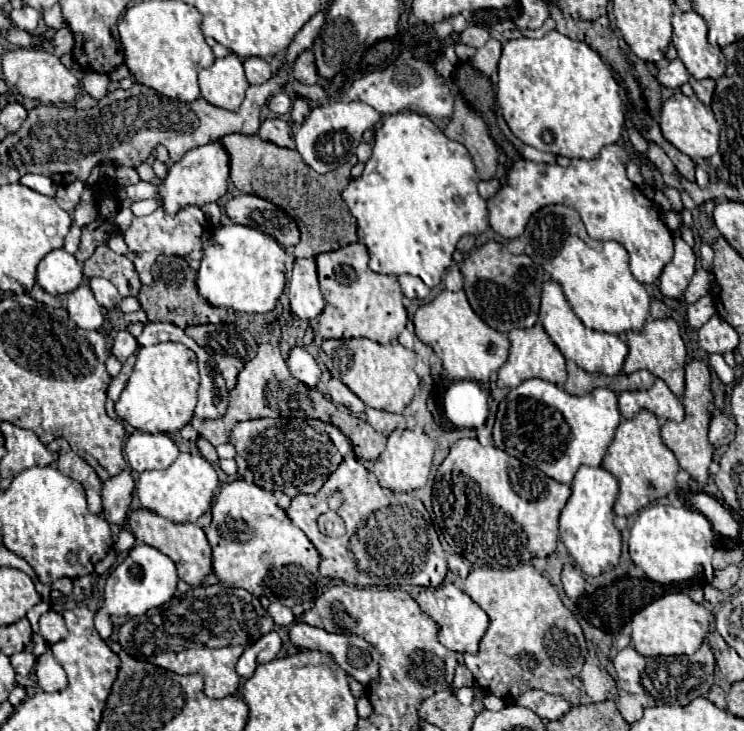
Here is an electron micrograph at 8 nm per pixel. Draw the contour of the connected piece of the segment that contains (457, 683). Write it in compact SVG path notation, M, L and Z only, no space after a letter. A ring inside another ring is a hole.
M460 664L456 668L456 676L454 676L454 682L452 682L452 690L458 690L462 686L474 686L474 676L472 676L472 672L464 664Z

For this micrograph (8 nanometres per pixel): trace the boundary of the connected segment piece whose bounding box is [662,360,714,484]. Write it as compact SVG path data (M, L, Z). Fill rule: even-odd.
M692 360L686 364L686 390L684 390L684 408L686 408L686 418L676 424L676 422L666 422L662 426L662 440L664 444L674 452L678 458L678 464L682 470L686 470L698 484L706 484L708 480L708 466L712 462L712 446L708 442L708 424L710 424L710 406L714 402L714 396L710 392L710 370L704 362Z

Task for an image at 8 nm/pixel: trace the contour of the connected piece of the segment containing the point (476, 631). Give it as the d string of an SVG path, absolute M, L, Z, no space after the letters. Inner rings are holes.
M442 584L436 588L424 588L418 598L416 598L418 606L432 618L436 620L436 624L440 626L438 630L438 640L454 652L470 652L476 654L478 652L478 644L480 638L484 636L486 628L488 628L488 614L462 590L458 590L454 584Z

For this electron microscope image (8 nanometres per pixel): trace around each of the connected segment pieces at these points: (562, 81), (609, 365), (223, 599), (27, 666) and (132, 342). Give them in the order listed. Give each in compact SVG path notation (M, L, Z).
M558 30L540 40L522 36L502 46L496 98L514 136L536 150L590 160L622 136L624 102L612 70L588 44L570 40Z
M544 282L542 288L542 306L540 306L540 320L544 324L546 334L550 340L556 344L556 348L562 352L566 360L576 362L582 370L586 372L598 372L606 376L614 376L622 370L622 364L628 356L628 346L626 342L616 336L616 334L606 334L606 332L596 332L586 328L580 318L572 312L568 300L564 298L564 292L558 282Z
M216 584L208 588L190 588L168 600L168 604L152 608L152 612L146 612L144 616L130 618L120 626L118 642L122 650L136 660L150 662L176 674L196 672L204 676L206 694L210 698L224 698L236 694L240 686L240 676L234 670L240 654L272 628L272 616L262 610L258 598L240 588L224 588Z
M24 650L24 652L14 654L14 656L10 658L10 662L12 662L12 666L14 666L16 674L20 674L20 676L28 676L28 674L32 672L32 666L34 666L36 658L34 658L34 654L32 654L32 652Z
M120 330L120 332L114 336L112 352L114 352L114 356L116 356L120 362L124 362L136 348L138 348L138 342L136 342L136 338L134 338L128 330Z

